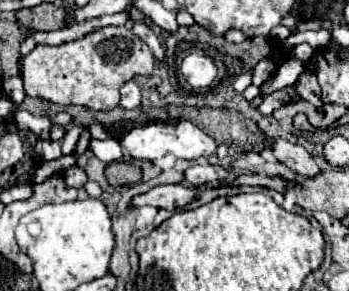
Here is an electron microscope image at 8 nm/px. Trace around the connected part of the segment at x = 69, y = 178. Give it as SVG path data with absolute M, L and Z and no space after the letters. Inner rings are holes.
M72 165L70 169L64 171L64 181L70 187L82 187L86 183L86 175L76 175L76 173L84 173L84 169L80 169L78 165Z

